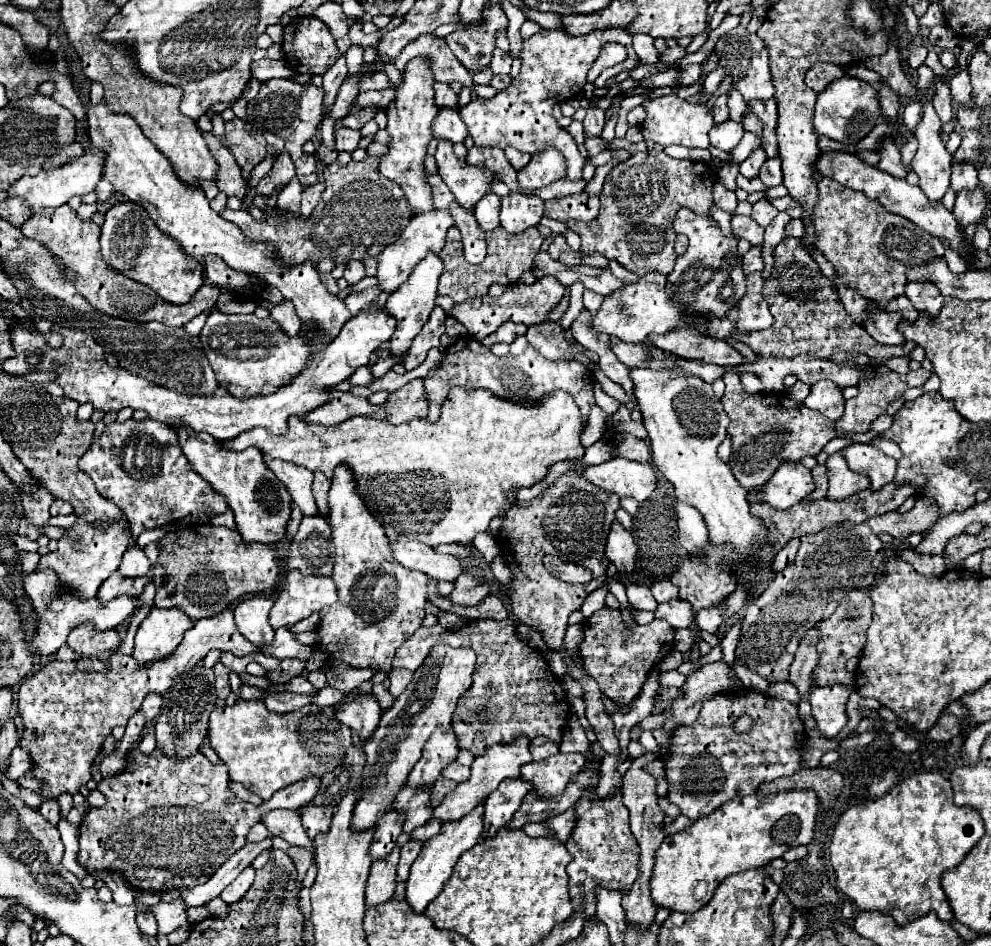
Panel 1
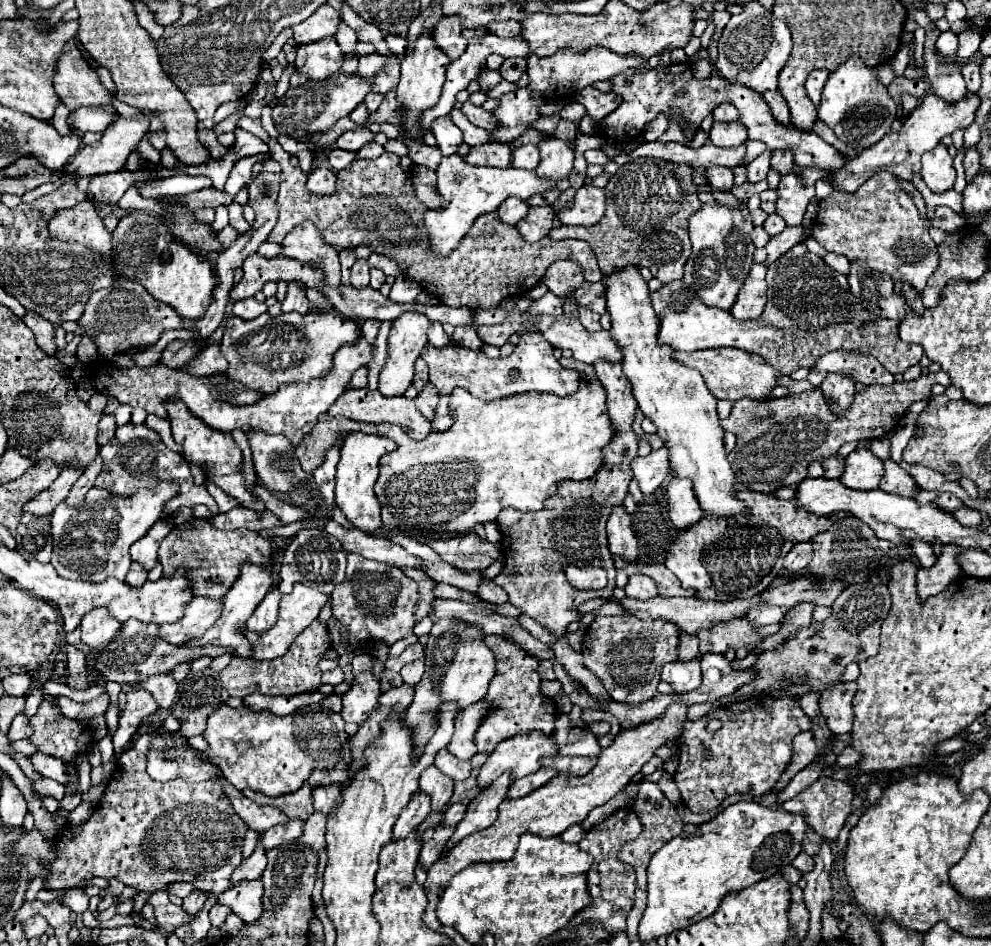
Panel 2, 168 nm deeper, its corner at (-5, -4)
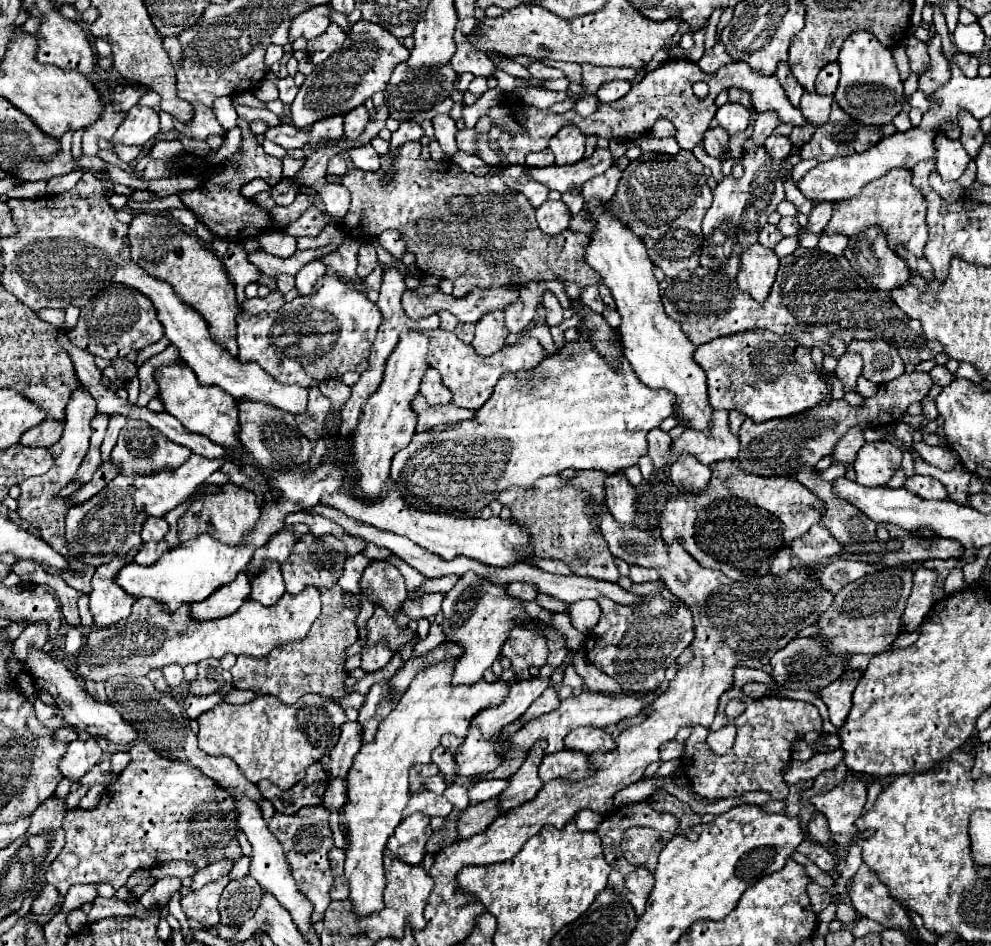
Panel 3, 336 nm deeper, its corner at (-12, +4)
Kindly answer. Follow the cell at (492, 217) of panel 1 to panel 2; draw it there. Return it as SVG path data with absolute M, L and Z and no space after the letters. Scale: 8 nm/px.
M509 196L501 206L499 206L499 216L501 220L505 220L507 224L517 224L521 218L527 216L529 212L529 202L521 200L517 196Z

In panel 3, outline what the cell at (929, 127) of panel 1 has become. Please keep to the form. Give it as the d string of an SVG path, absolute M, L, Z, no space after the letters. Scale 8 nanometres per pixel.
M938 134L934 138L934 148L936 148L936 166L942 180L944 182L958 180L966 170L966 164L972 160L968 152L962 148L958 140L950 140L944 134Z

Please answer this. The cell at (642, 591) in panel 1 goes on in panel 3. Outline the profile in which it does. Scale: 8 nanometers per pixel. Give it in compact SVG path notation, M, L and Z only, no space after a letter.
M630 566L630 580L634 584L644 584L644 582L652 582L658 580L658 572L652 568L644 568L644 566Z

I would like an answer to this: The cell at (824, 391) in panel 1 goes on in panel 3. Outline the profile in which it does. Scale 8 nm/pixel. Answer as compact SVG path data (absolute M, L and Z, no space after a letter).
M844 354L844 356L840 356L834 374L846 388L854 388L858 376L862 374L862 358L860 358L860 354Z

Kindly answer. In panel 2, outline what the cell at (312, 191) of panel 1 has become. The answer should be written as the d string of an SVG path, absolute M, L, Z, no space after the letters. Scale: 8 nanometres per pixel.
M321 166L321 168L317 168L317 170L313 170L313 172L309 174L307 188L309 188L311 192L333 194L333 190L335 190L335 180L337 180L337 176L335 176L333 168Z

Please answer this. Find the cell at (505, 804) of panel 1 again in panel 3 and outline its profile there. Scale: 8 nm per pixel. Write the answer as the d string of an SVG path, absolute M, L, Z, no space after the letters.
M562 750L550 756L544 756L538 776L542 782L550 782L554 778L570 778L570 780L580 780L590 776L592 770L588 766L588 758L582 752L574 750Z

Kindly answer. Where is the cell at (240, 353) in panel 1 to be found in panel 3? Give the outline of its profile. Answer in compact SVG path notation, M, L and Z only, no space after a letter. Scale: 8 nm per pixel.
M326 274L318 280L316 292L312 296L304 296L304 298L298 296L276 312L262 312L258 316L252 316L242 310L236 318L238 324L236 342L240 348L238 358L240 362L258 362L280 384L310 386L314 380L340 378L344 372L354 370L360 360L368 358L380 322L382 322L382 314L378 306L370 302L364 292L350 286L348 282L342 282L338 276Z

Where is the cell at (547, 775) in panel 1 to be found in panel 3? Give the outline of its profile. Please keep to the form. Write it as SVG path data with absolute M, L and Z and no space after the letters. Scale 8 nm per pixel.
M576 728L564 738L564 748L566 750L578 750L584 754L592 754L592 752L598 752L602 748L614 750L614 740L604 730Z

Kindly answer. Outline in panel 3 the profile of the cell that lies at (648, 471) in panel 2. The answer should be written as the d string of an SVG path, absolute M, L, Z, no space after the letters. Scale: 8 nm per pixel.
M714 410L712 434L706 436L698 430L686 428L684 434L672 442L668 462L664 468L670 468L684 454L692 454L702 464L710 466L718 460L736 458L738 450L740 450L740 440L728 428L728 412L726 410Z

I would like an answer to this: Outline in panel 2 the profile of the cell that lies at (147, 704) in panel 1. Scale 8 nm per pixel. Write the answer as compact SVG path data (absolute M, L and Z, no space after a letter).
M157 674L157 676L141 682L141 686L153 694L153 698L157 700L157 704L161 708L169 708L177 694L177 682L171 674Z

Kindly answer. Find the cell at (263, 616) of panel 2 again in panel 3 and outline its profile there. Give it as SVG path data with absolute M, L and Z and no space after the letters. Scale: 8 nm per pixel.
M264 562L264 568L258 572L258 576L252 582L250 598L260 602L262 606L274 606L284 592L286 588L284 588L280 564Z

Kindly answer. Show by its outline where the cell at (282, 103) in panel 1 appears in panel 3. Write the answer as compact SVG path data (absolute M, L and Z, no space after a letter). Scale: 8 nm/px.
M364 20L356 22L338 54L332 54L328 62L318 64L312 70L312 74L306 76L304 84L298 90L296 100L290 106L292 124L296 128L304 128L322 118L346 114L358 108L374 92L386 88L392 70L396 68L396 64L408 60L408 54L408 48L392 34L388 34L388 30L384 30L382 26Z

